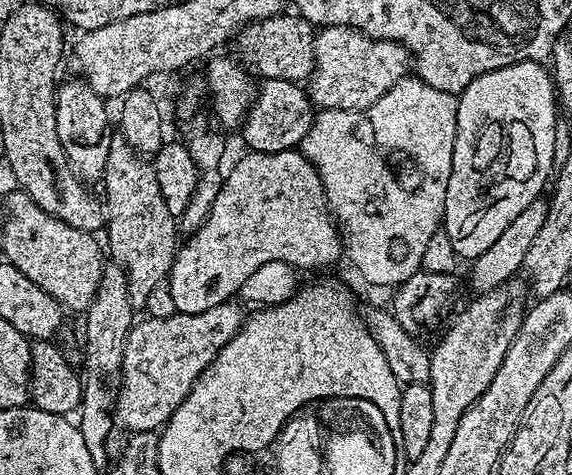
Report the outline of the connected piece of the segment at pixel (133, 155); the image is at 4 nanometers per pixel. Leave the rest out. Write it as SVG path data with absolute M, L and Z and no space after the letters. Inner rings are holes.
M121 136L113 137L110 144L102 179L103 186L105 194L103 197L106 199L106 233L108 232L106 248L111 259L124 270L133 307L143 308L146 304L146 296L154 288L165 285L168 273L172 271L178 249L178 218L170 212L170 208L166 208L166 200L162 200L162 192L158 188L158 176L154 176L152 165Z

